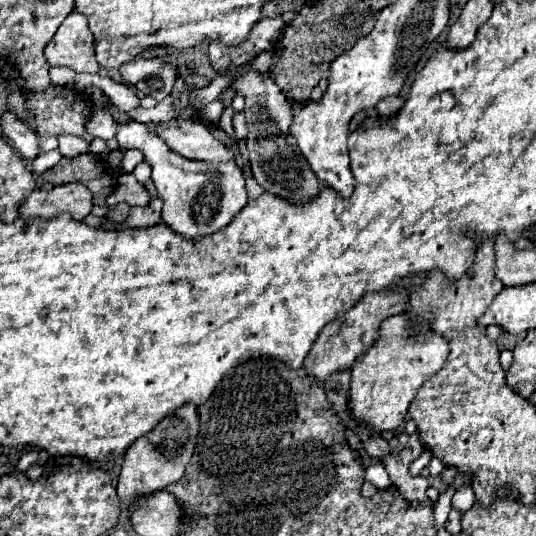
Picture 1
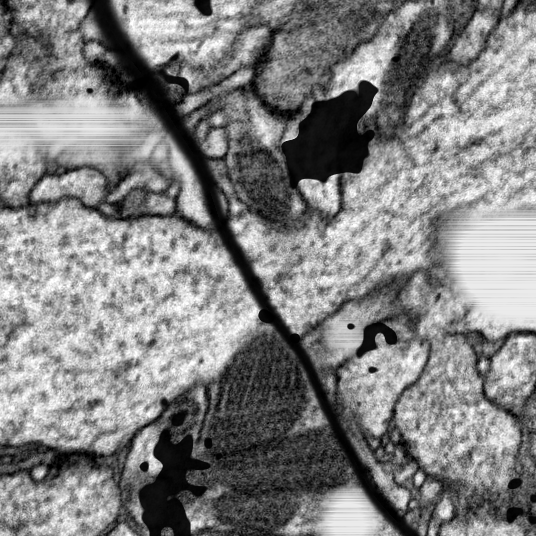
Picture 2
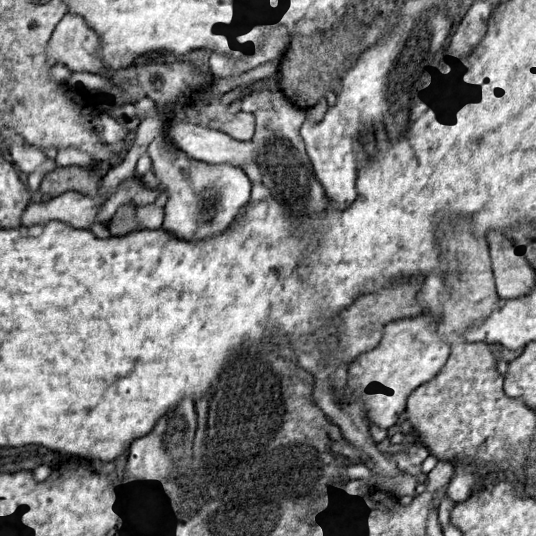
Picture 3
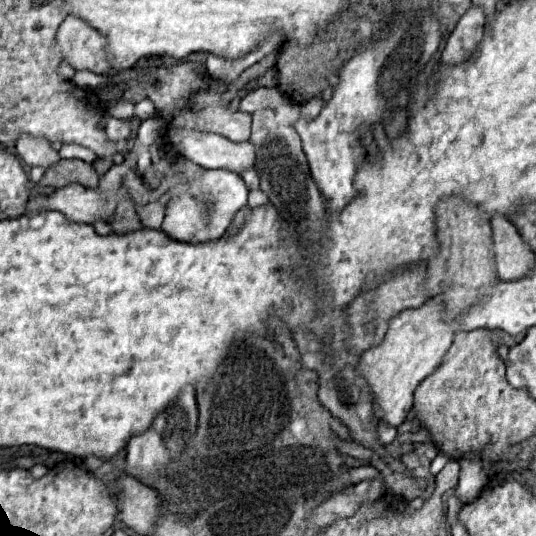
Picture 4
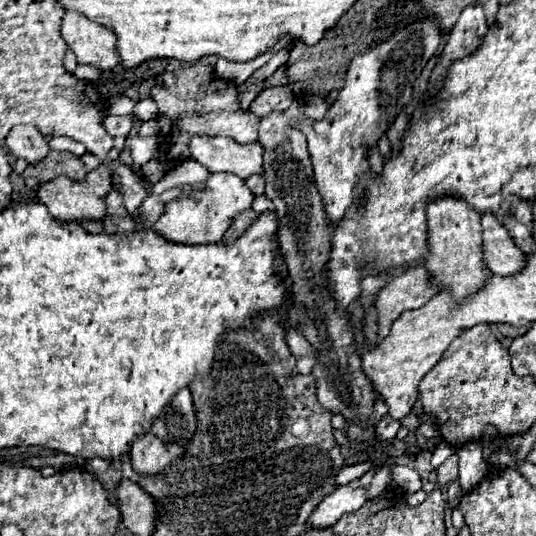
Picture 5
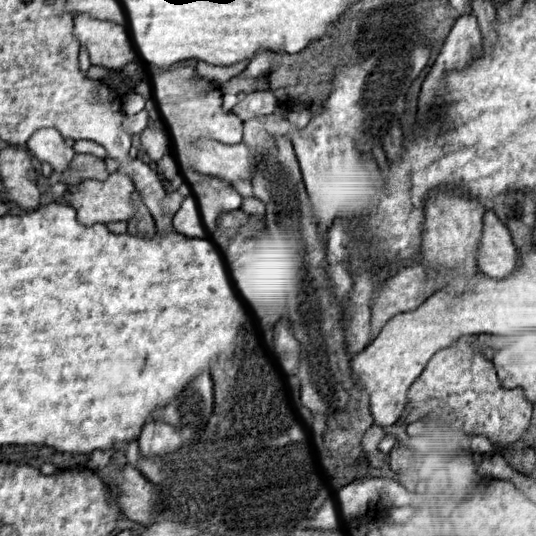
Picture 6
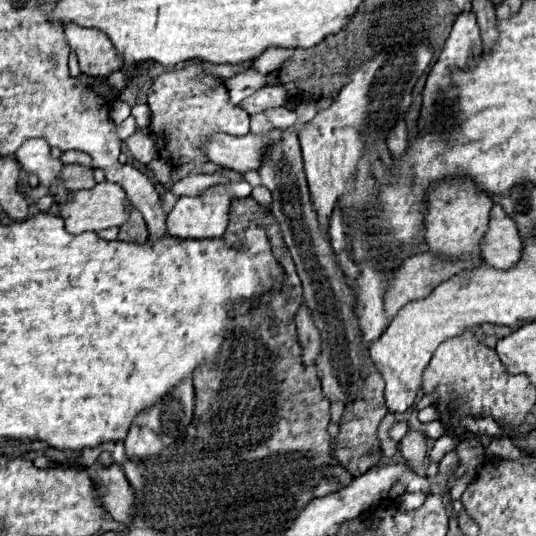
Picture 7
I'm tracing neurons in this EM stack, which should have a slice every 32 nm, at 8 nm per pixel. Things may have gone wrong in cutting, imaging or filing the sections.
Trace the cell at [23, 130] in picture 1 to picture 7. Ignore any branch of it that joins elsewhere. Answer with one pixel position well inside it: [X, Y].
[34, 156]

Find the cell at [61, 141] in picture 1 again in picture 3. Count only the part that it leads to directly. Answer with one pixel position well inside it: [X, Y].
[65, 157]

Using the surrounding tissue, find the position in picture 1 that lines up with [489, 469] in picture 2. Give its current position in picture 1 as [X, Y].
[511, 453]

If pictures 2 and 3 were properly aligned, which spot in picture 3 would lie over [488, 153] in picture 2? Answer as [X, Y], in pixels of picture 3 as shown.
[486, 155]

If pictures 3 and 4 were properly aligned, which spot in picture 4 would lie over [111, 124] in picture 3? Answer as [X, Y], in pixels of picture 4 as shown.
[113, 122]

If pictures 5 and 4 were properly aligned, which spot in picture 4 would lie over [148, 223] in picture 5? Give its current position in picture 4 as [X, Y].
[154, 224]

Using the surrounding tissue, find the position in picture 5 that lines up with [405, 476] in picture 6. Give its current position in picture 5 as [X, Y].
[419, 463]

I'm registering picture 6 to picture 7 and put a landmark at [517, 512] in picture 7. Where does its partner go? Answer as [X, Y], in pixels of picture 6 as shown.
[507, 533]

